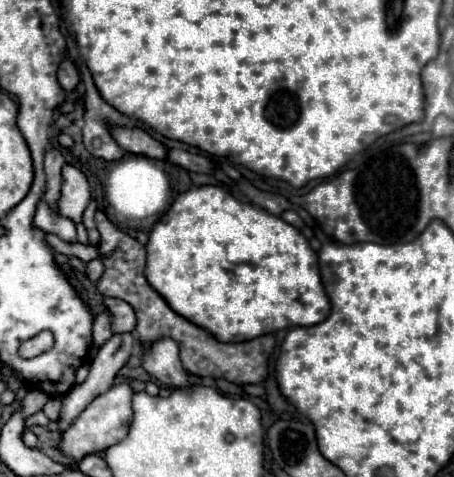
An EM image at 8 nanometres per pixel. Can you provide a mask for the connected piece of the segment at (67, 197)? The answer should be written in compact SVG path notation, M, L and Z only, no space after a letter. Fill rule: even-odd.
M64 164L58 212L74 222L80 222L88 202L90 202L90 184L86 176L74 164Z

